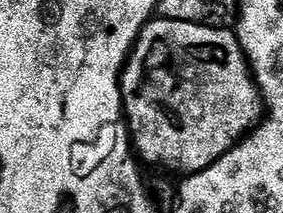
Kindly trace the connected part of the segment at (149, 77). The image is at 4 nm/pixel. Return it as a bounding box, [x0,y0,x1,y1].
[121,17,266,177]

